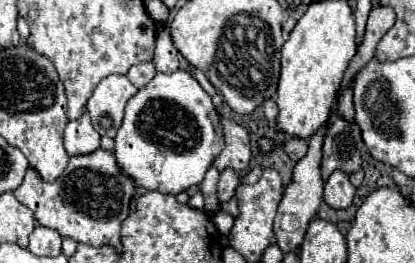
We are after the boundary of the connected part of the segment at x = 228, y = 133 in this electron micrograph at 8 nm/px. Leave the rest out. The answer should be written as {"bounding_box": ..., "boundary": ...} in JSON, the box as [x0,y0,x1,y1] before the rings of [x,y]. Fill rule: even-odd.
{"bounding_box":[213,119,251,173],"boundary":[[[221,119],[221,123],[223,123],[223,133],[225,133],[225,149],[213,161],[213,167],[217,171],[233,169],[237,173],[243,173],[243,171],[247,171],[249,161],[251,161],[249,133],[241,125],[237,125],[229,119]]]}

